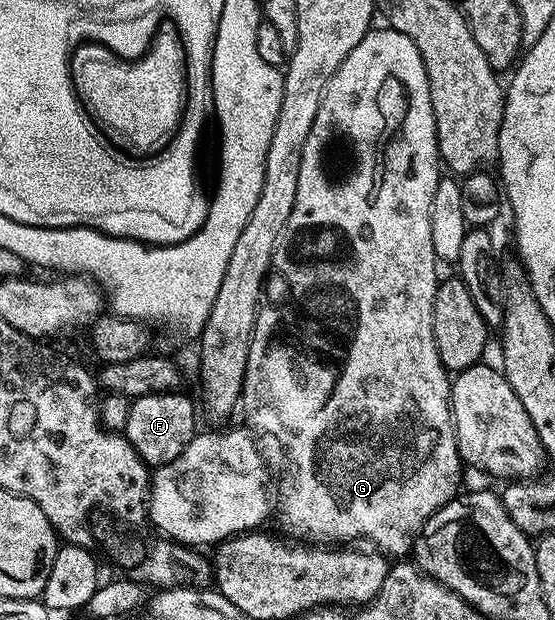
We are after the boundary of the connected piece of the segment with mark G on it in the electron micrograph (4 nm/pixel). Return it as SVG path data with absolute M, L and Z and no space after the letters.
M388 26L380 27L374 27L368 32L359 42L359 46L355 46L355 50L351 50L351 54L347 54L347 58L343 58L343 66L339 66L339 70L335 70L335 74L327 82L325 92L322 94L321 101L319 102L319 114L315 114L315 122L311 122L311 130L307 130L307 142L303 142L303 158L299 158L299 184L295 189L295 207L291 209L291 218L287 218L287 226L283 226L281 239L278 240L277 248L273 252L271 268L275 276L277 272L277 288L281 291L281 296L273 296L270 300L268 297L267 302L262 303L261 307L257 310L255 326L253 327L251 342L249 343L247 370L245 371L245 381L241 387L239 404L242 409L245 407L246 421L244 420L244 423L258 433L266 432L267 435L274 436L285 447L285 452L289 455L289 473L286 474L285 485L281 488L281 509L278 512L276 509L275 512L275 518L277 514L277 520L281 523L282 530L280 529L280 531L286 537L292 538L297 542L316 542L321 546L345 546L350 542L357 542L353 540L370 540L373 543L370 545L386 557L405 558L410 555L419 533L425 527L425 523L447 501L458 495L459 488L457 488L457 483L461 480L463 461L457 449L457 439L455 438L455 430L453 429L453 412L449 409L451 376L450 373L445 371L443 362L439 358L439 350L435 350L435 330L433 329L433 303L435 302L435 294L437 293L439 283L439 275L437 276L439 257L437 257L435 250L431 246L431 198L435 198L435 186L443 178L443 172L437 169L437 164L439 165L437 127L435 126L435 114L431 106L429 79L427 78L427 70L423 66L423 58L419 54L415 42L411 42L411 38L407 38L407 34L403 34L399 30Z

